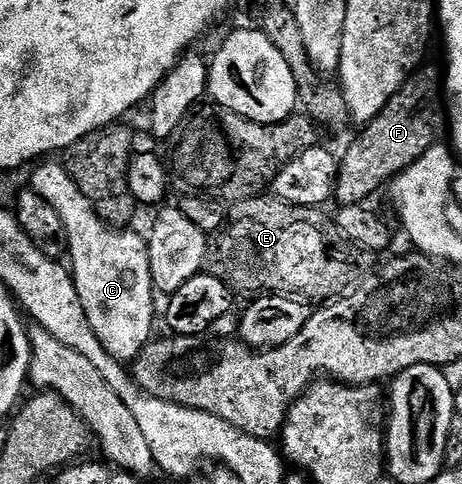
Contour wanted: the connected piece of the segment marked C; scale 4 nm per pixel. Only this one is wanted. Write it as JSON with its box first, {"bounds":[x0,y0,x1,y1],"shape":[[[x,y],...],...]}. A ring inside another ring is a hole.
{"bounds":[30,161,157,364],"shape":[[[51,161],[40,162],[34,168],[30,190],[49,201],[57,217],[61,217],[67,234],[65,247],[69,255],[71,251],[69,270],[75,278],[77,297],[81,297],[81,309],[85,309],[97,341],[120,363],[130,364],[152,342],[151,330],[155,327],[157,292],[151,282],[147,239],[132,229],[108,227],[96,213],[94,203],[77,189],[77,181],[69,177],[66,166],[47,162]]]}

